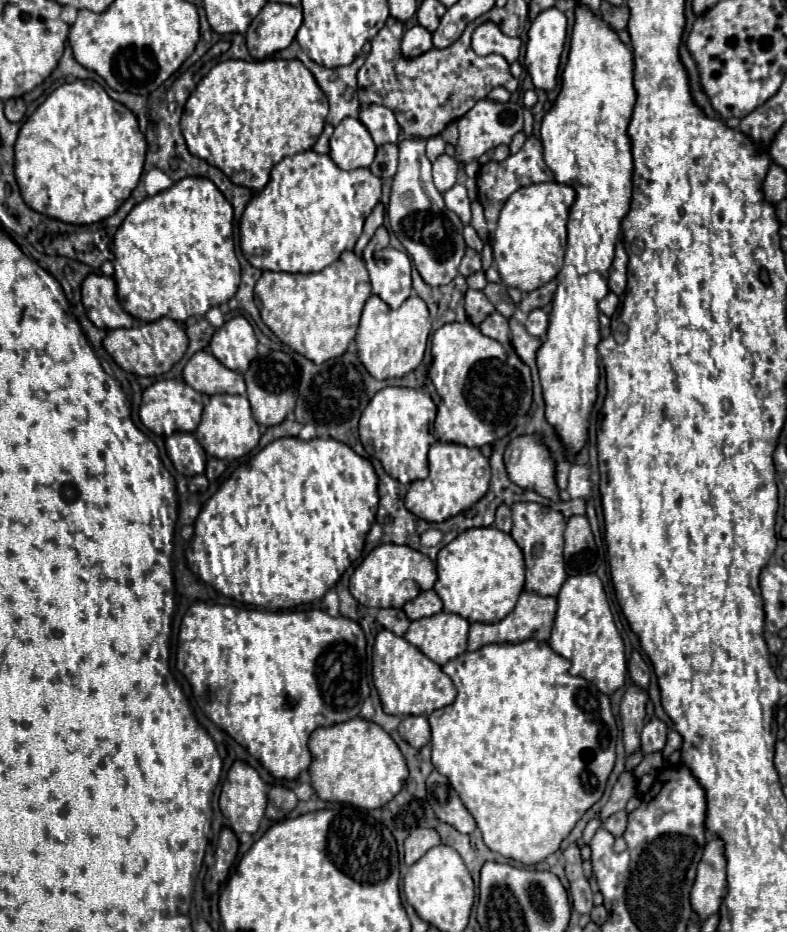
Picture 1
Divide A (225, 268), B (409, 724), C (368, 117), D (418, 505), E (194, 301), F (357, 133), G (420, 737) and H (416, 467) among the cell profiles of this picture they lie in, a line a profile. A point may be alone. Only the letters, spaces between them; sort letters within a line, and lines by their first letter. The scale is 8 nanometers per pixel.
A E
B G
C
D
F
H

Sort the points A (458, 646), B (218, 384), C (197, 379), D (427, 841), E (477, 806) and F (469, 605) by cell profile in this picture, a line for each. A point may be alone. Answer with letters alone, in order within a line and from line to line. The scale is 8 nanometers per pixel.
A
B C
D
E
F

